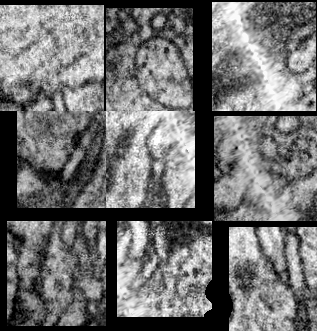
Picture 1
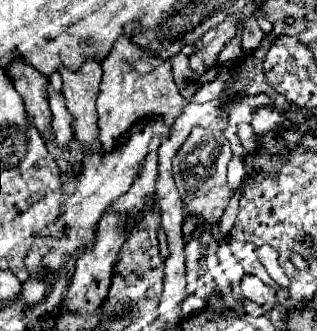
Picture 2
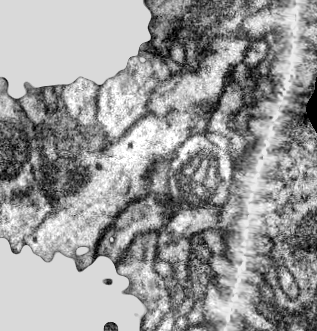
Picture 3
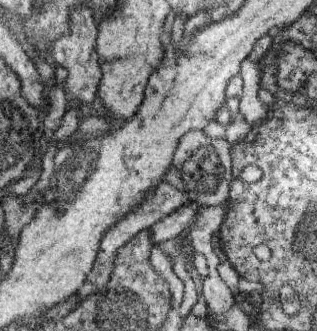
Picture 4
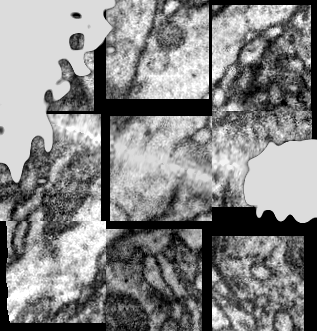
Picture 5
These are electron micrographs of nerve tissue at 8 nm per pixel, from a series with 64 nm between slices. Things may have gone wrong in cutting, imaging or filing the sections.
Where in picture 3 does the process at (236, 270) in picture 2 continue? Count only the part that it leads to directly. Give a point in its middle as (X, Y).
(221, 266)

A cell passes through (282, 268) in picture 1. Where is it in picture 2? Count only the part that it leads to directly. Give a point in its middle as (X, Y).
(34, 87)

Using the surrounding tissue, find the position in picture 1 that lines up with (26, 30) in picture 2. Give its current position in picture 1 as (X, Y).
(28, 42)

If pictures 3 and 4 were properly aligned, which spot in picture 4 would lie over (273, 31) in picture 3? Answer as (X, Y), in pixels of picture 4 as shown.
(272, 22)

